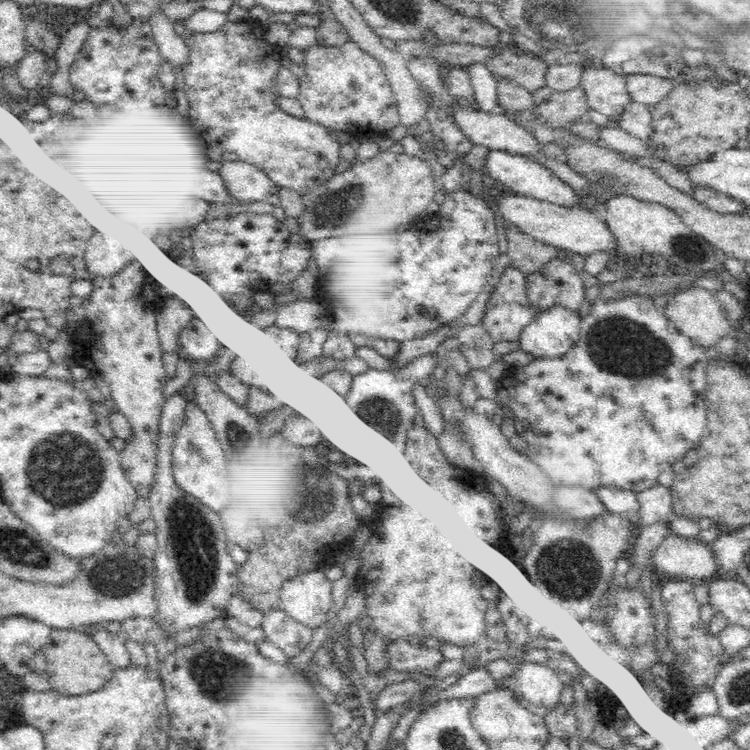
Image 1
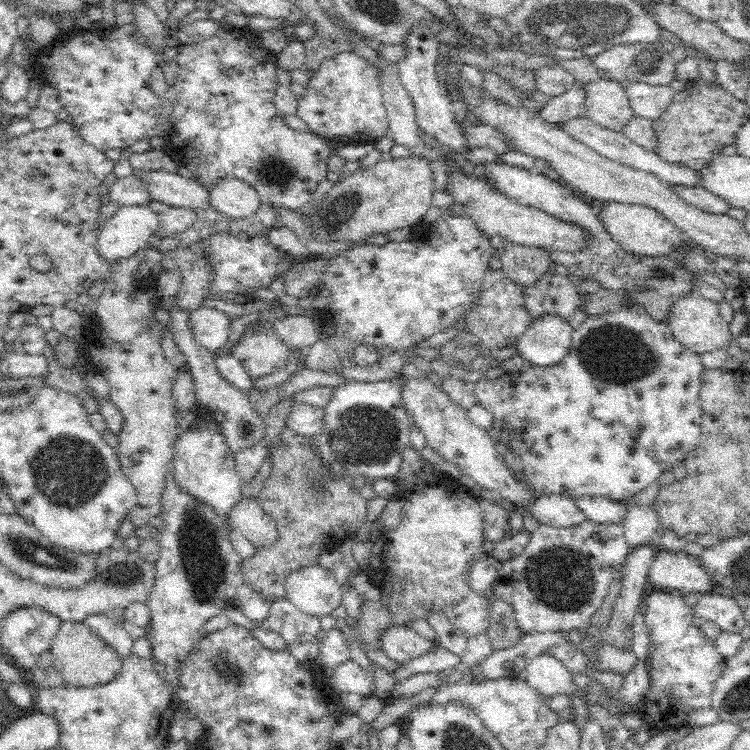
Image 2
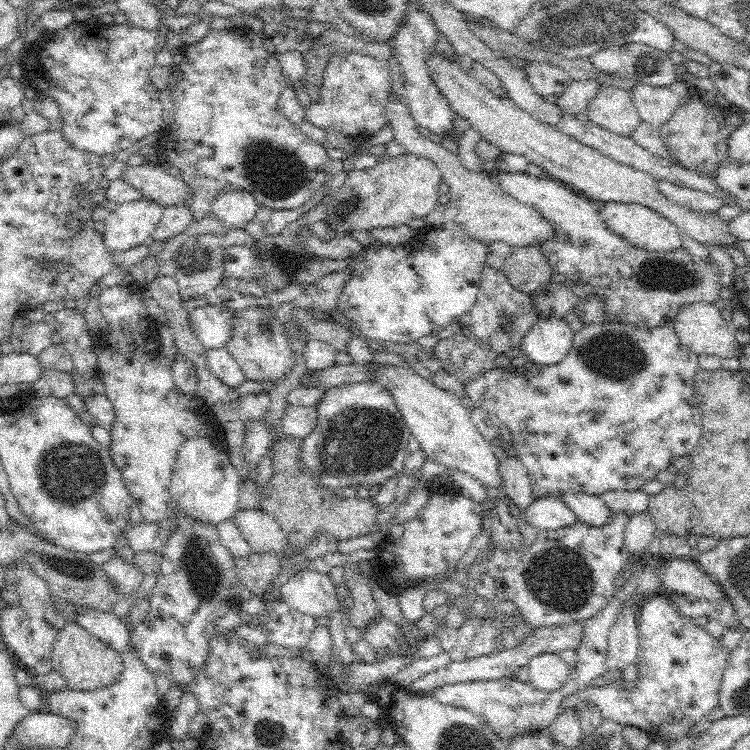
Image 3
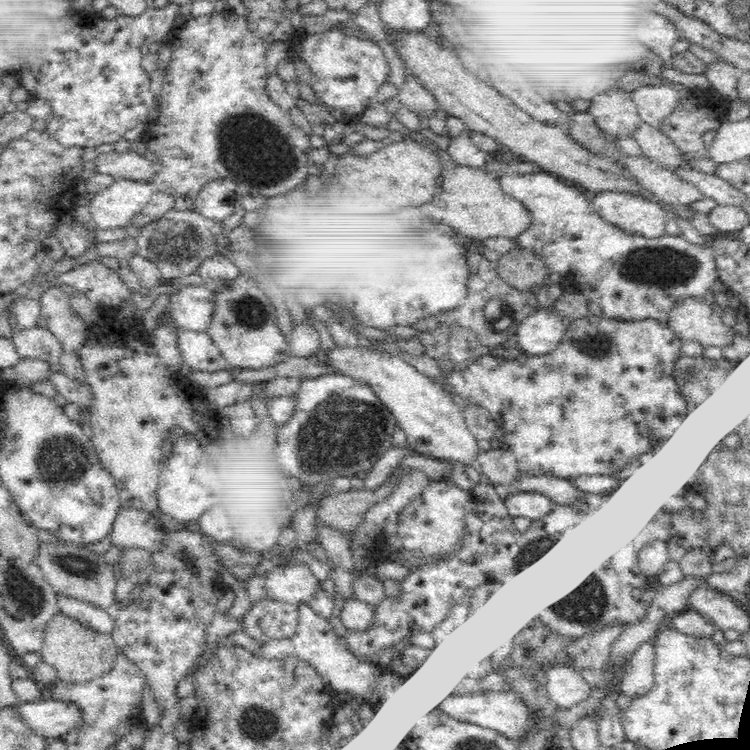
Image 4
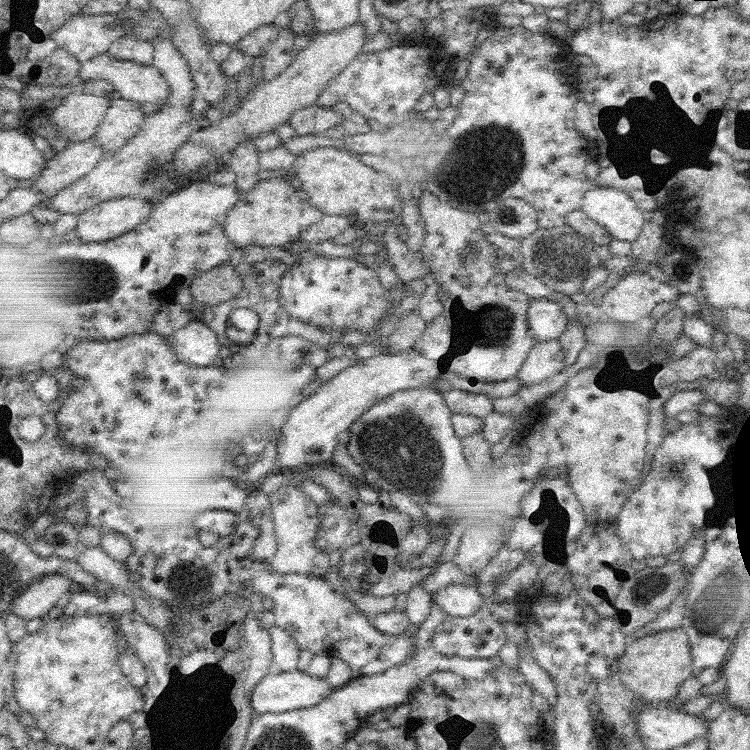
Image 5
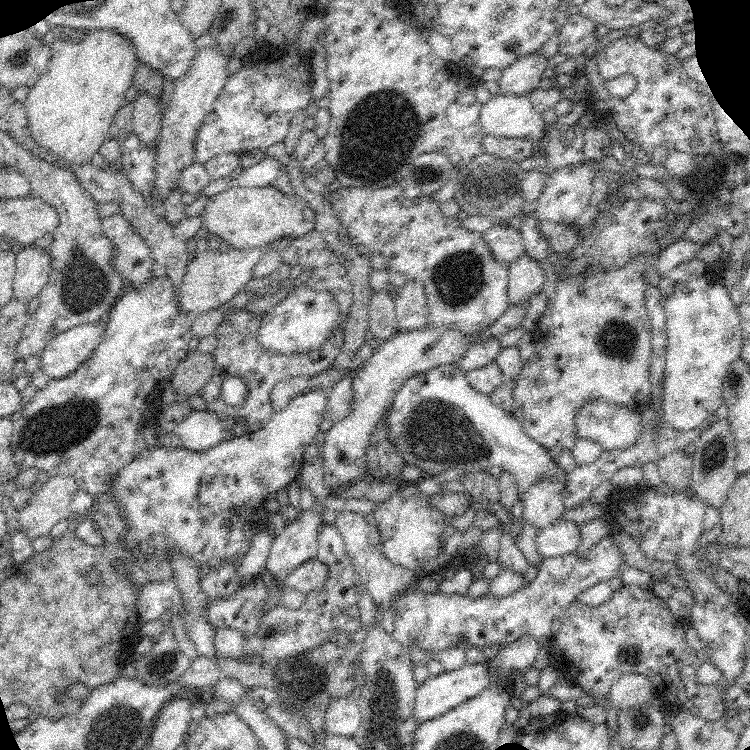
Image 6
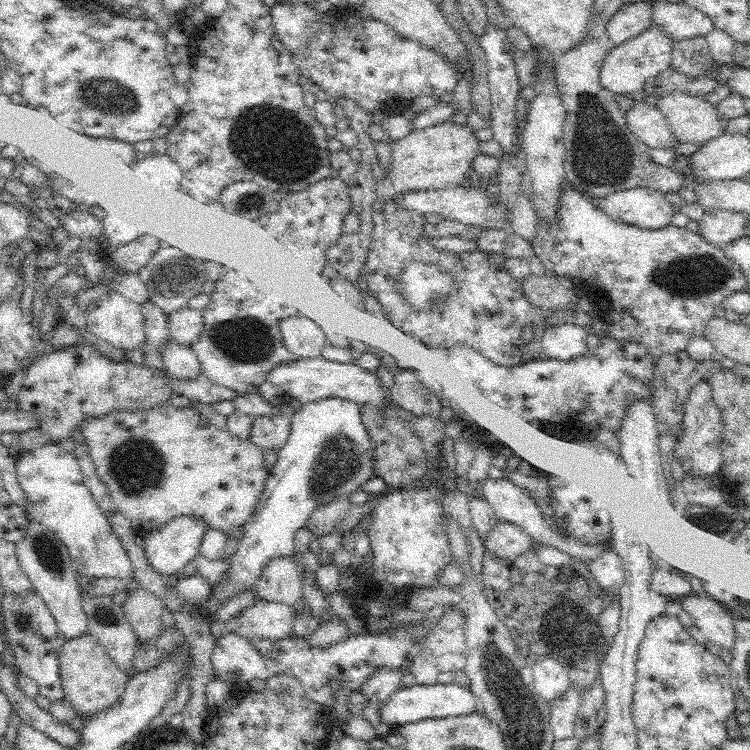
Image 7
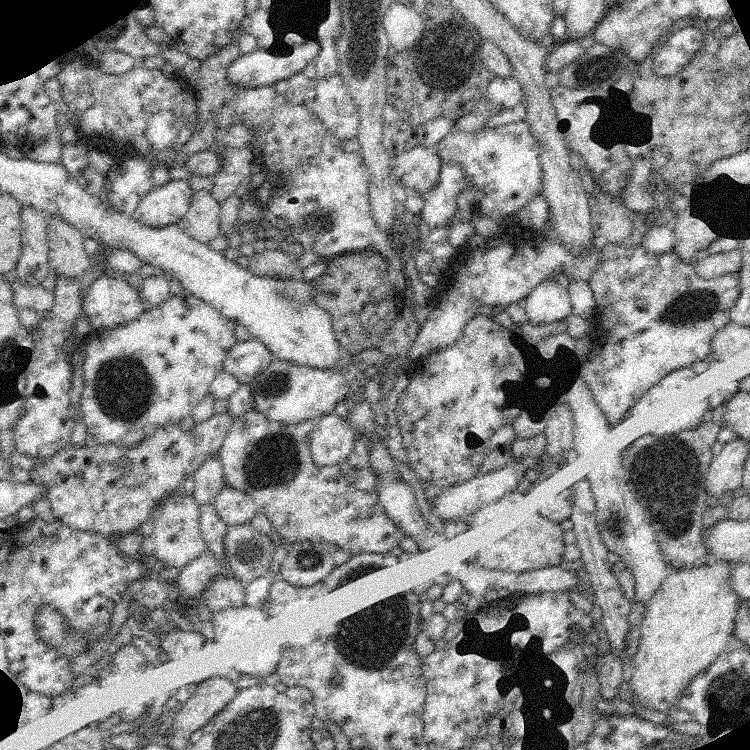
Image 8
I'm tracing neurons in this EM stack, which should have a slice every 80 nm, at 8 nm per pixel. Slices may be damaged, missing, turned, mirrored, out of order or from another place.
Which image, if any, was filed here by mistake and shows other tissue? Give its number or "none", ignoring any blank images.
none

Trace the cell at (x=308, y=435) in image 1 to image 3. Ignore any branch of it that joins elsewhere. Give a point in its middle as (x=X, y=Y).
(x=299, y=421)

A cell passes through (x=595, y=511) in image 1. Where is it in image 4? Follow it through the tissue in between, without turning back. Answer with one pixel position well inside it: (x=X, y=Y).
(x=533, y=505)

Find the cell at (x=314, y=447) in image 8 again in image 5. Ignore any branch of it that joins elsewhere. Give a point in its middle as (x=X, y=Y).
(x=434, y=343)

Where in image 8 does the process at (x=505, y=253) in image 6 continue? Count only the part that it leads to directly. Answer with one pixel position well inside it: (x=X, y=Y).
(x=234, y=506)

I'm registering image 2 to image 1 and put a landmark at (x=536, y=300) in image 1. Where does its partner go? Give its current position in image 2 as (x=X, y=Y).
(x=529, y=307)

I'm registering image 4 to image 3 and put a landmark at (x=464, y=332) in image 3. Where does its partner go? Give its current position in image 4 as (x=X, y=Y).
(x=455, y=323)

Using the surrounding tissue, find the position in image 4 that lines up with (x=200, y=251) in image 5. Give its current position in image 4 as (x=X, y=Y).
(x=541, y=243)

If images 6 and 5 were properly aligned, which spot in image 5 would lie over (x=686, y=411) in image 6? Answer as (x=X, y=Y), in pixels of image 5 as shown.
(x=637, y=546)

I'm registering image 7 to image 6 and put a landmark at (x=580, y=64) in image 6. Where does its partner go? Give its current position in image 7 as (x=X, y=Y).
(x=40, y=208)

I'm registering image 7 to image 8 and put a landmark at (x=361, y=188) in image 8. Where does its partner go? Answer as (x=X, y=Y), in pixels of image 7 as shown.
(x=441, y=547)

